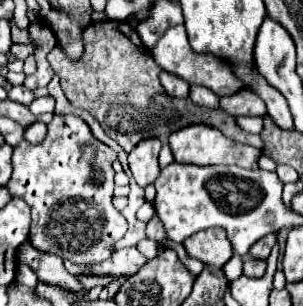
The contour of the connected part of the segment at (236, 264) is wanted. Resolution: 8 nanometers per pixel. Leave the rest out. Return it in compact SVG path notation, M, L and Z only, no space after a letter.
M234 254L234 256L224 264L224 268L222 268L222 270L224 270L224 274L226 274L226 278L228 278L230 282L232 282L232 280L236 280L238 276L242 276L242 262L244 262L244 260L242 260L242 258L238 258L238 256Z

